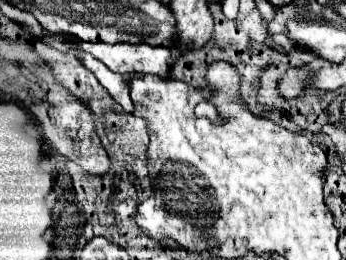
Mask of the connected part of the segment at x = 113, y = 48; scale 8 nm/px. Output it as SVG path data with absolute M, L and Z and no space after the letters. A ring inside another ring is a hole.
M81 42L75 44L77 50L89 52L99 62L103 62L115 74L157 74L167 78L171 50L165 46L147 44L103 44L103 42Z

